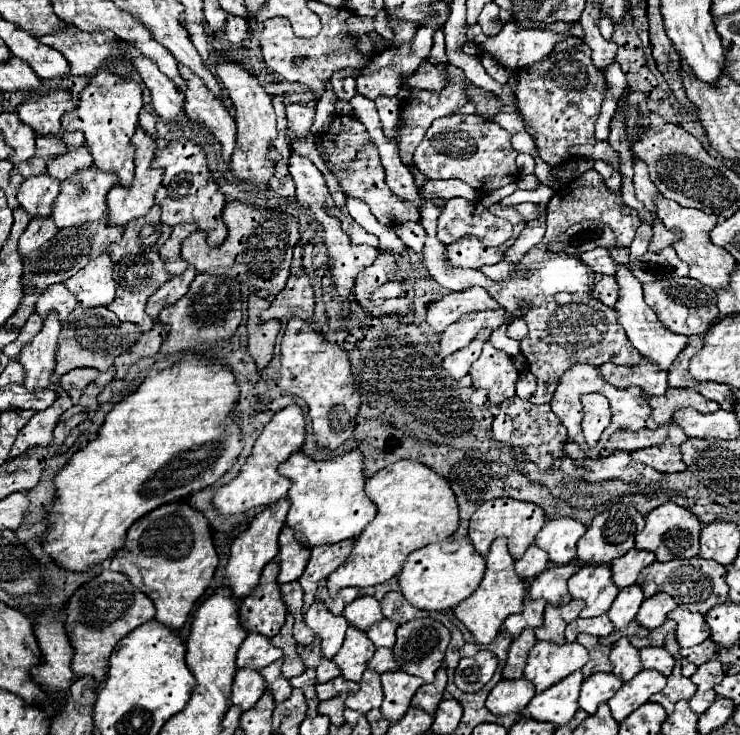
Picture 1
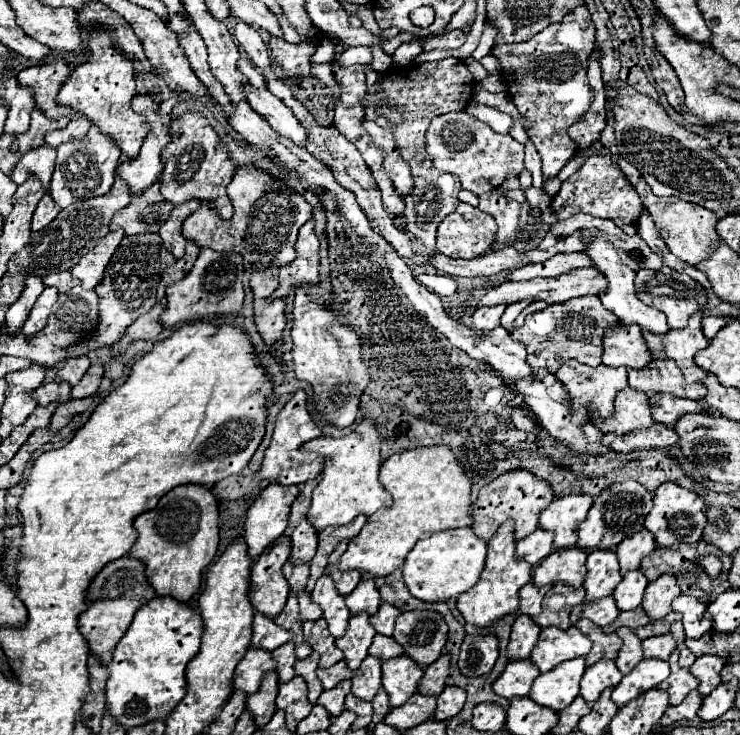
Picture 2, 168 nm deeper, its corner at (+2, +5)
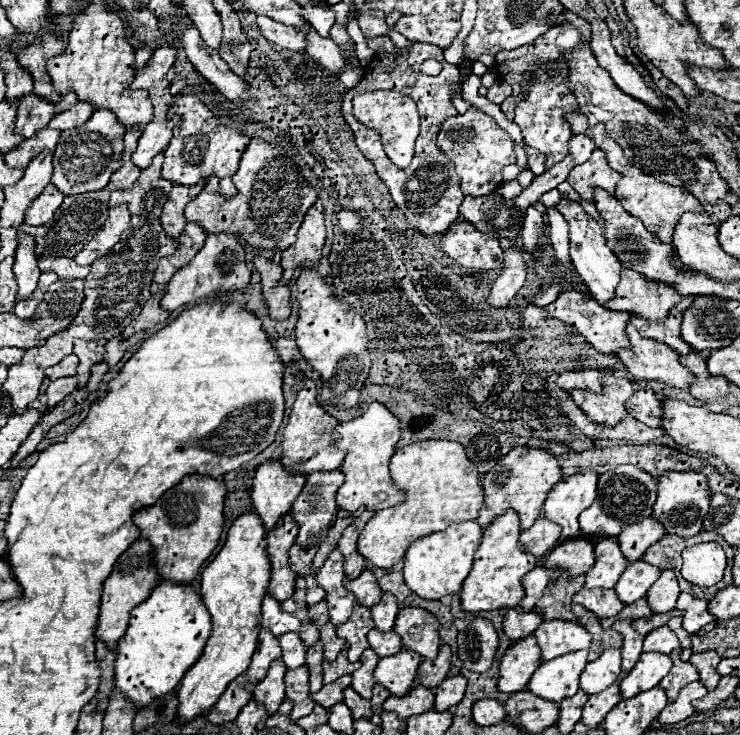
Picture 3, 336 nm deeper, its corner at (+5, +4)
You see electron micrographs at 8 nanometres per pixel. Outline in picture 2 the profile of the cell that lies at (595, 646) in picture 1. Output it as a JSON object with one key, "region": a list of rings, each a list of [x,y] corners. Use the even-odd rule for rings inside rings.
{"region":[[[581,619],[577,623],[577,627],[579,627],[579,631],[583,635],[587,635],[593,641],[593,649],[585,657],[587,667],[593,665],[593,663],[597,663],[599,659],[615,659],[617,657],[617,651],[621,647],[621,641],[619,641],[619,637],[615,633],[605,635],[603,629],[597,627],[595,623],[591,623],[589,619]]]}

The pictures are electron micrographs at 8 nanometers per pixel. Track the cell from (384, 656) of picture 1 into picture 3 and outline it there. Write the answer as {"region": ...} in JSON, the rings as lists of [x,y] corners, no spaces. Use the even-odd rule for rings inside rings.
{"region":[[[374,628],[372,632],[368,632],[368,642],[370,642],[370,648],[374,648],[380,658],[382,658],[382,656],[398,654],[398,652],[402,650],[400,636],[396,636],[394,630],[390,630],[390,632],[380,632],[380,630]]]}

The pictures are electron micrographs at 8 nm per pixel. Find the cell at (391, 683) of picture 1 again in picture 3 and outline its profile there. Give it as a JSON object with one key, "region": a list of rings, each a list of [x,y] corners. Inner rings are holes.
{"region":[[[400,650],[394,656],[380,658],[374,670],[374,680],[384,688],[388,688],[390,694],[404,696],[416,678],[416,670],[420,662],[422,662],[420,654],[412,650]]]}

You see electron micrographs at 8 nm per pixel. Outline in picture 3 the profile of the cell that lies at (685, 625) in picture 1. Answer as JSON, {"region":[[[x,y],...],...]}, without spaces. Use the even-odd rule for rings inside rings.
{"region":[[[686,592],[680,594],[676,610],[684,618],[684,630],[690,634],[696,634],[700,628],[704,628],[714,620],[714,616],[708,612],[708,602]]]}

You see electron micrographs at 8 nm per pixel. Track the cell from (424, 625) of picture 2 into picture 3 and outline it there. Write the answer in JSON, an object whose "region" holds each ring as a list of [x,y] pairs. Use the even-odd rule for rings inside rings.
{"region":[[[400,608],[394,632],[402,638],[406,650],[418,652],[422,658],[436,658],[440,648],[438,620],[422,608]]]}

